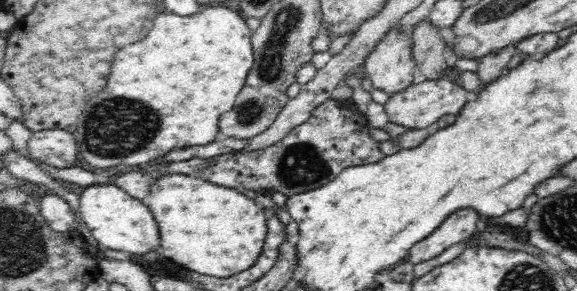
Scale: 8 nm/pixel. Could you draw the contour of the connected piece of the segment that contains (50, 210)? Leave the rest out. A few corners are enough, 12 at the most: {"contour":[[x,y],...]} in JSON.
{"contour":[[63,197],[38,200],[39,212],[55,233],[77,229],[77,219]]}

